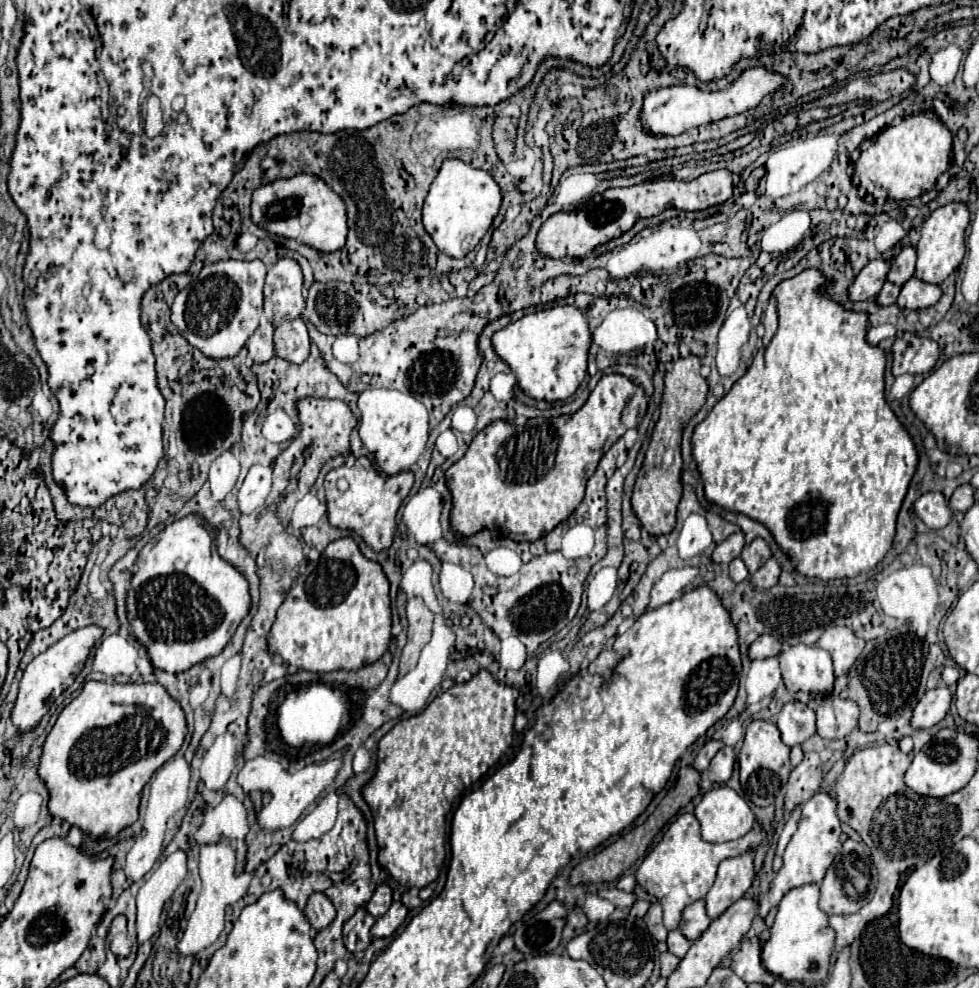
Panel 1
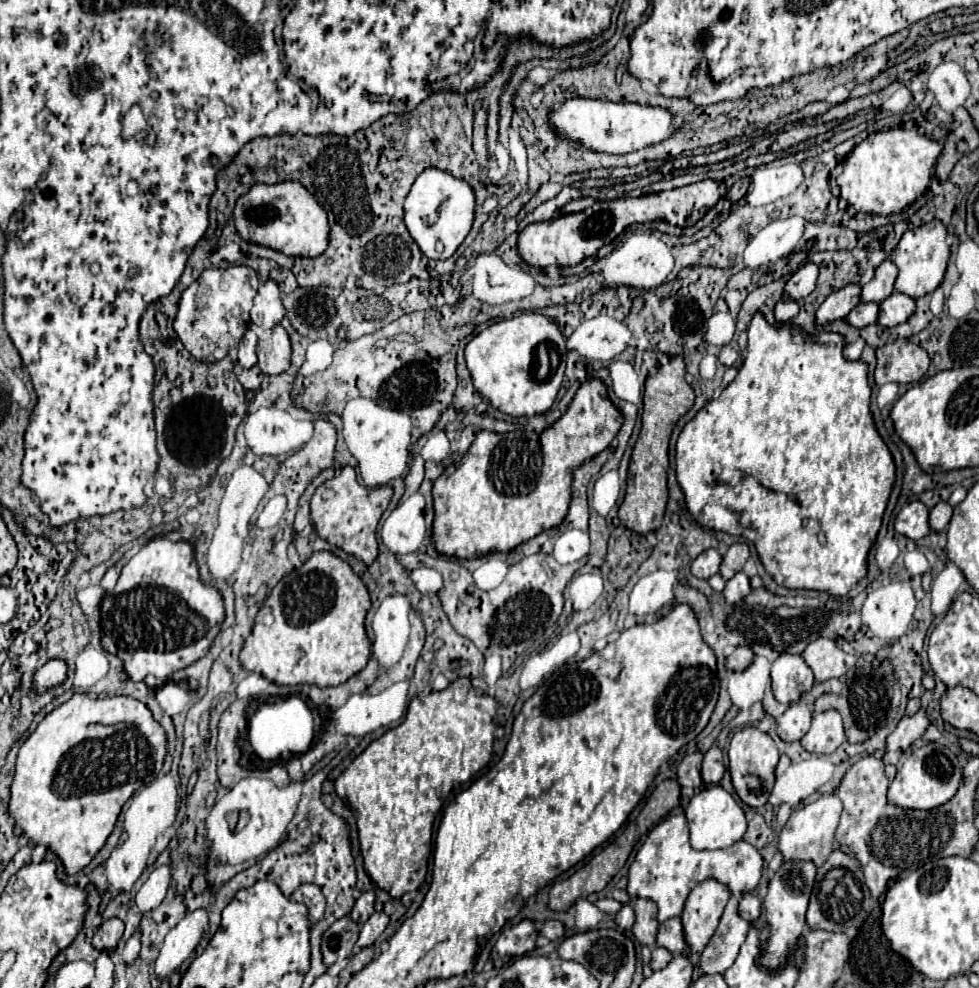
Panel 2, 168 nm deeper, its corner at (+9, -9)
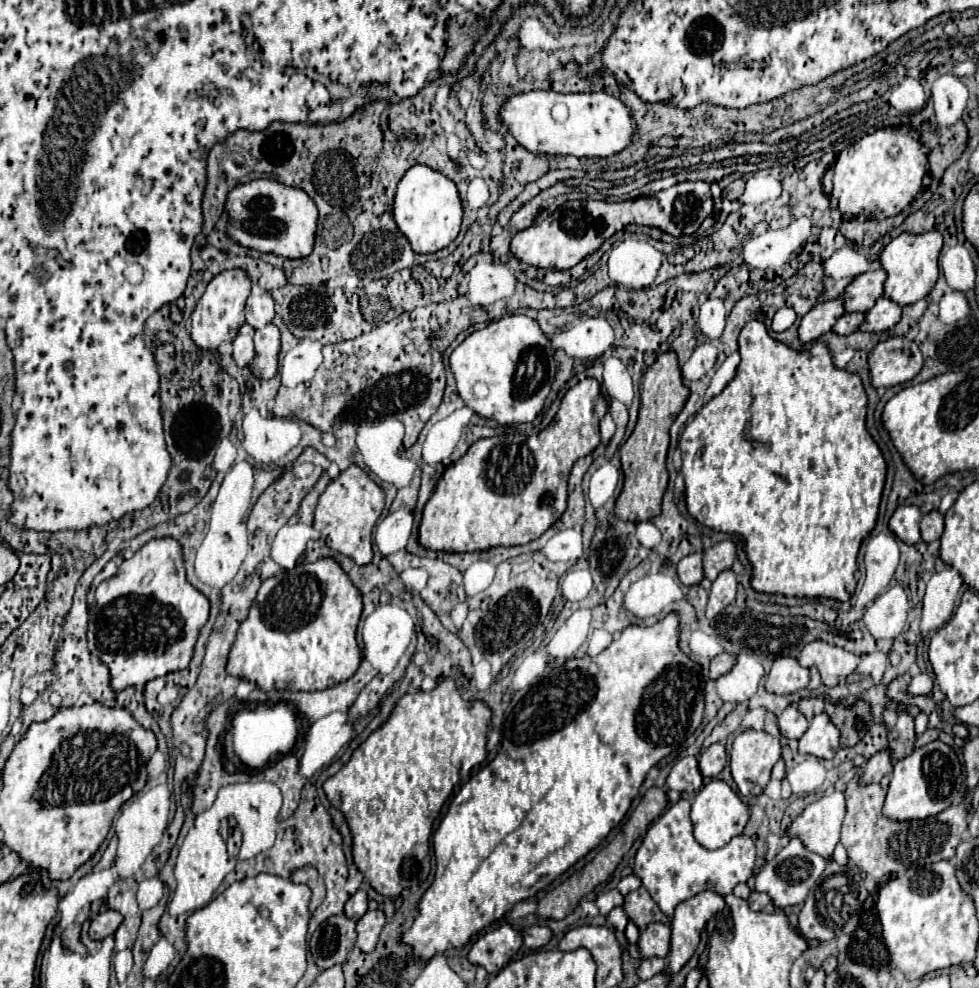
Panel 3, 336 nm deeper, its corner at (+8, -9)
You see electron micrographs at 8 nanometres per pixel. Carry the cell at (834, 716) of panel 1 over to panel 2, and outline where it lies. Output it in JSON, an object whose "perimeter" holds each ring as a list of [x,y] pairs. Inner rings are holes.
{"perimeter":[[[837,710],[815,712],[809,732],[801,738],[801,746],[807,752],[815,752],[815,754],[831,754],[843,742],[845,742],[845,732]]]}

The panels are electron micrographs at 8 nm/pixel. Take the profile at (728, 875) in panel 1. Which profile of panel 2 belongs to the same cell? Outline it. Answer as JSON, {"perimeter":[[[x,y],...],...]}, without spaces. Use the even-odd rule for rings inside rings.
{"perimeter":[[[705,880],[699,886],[695,886],[695,890],[691,890],[681,914],[689,954],[703,952],[719,924],[727,900],[729,890],[717,880]]]}

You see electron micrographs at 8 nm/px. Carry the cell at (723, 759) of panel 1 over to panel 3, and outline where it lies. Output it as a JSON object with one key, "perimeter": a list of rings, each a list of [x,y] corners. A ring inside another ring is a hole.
{"perimeter":[[[712,744],[708,750],[704,750],[698,756],[700,762],[700,772],[706,780],[718,776],[722,772],[722,768],[726,766],[726,750],[722,744]]]}

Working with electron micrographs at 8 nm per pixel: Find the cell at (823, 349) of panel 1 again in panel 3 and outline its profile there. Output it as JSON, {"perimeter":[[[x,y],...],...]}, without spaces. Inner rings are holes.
{"perimeter":[[[764,326],[756,328],[756,330],[742,328],[738,342],[740,342],[742,362],[738,366],[736,378],[724,388],[722,394],[714,396],[708,404],[702,406],[702,410],[696,414],[696,418],[684,426],[684,432],[680,436],[678,448],[682,458],[681,473],[686,480],[684,499],[688,514],[716,532],[738,534],[745,544],[744,550],[752,562],[752,568],[754,568],[754,576],[752,576],[754,590],[768,592],[768,594],[786,594],[786,596],[810,596],[810,598],[824,596],[824,598],[834,598],[840,602],[850,600],[850,596],[854,594],[854,588],[856,588],[854,570],[858,570],[858,562],[856,562],[858,550],[860,550],[862,540],[872,532],[872,528],[876,524],[878,506],[880,506],[884,480],[886,480],[884,456],[882,456],[878,444],[872,440],[872,436],[866,430],[868,398],[866,398],[866,392],[862,386],[862,380],[854,372],[836,368],[832,362],[830,348],[824,342],[816,342],[810,350],[796,352],[788,344],[774,340],[766,332]]]}

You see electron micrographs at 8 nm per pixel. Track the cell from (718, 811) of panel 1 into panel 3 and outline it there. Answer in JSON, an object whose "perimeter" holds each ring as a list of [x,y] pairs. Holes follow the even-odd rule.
{"perimeter":[[[714,778],[704,784],[704,788],[698,792],[698,796],[692,802],[692,824],[694,824],[694,838],[700,846],[708,850],[718,850],[726,846],[734,836],[740,836],[746,822],[748,822],[748,806],[734,794],[734,790]]]}

